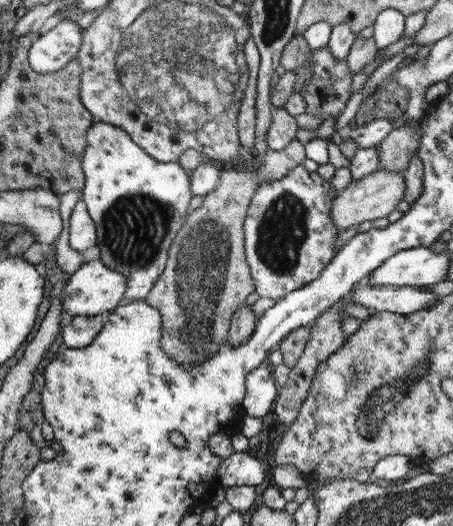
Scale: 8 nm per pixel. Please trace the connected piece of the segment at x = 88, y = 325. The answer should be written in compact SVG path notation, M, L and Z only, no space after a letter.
M78 314L60 330L60 340L66 348L84 348L90 342L96 340L96 334L102 330L102 318L100 316L86 316Z

